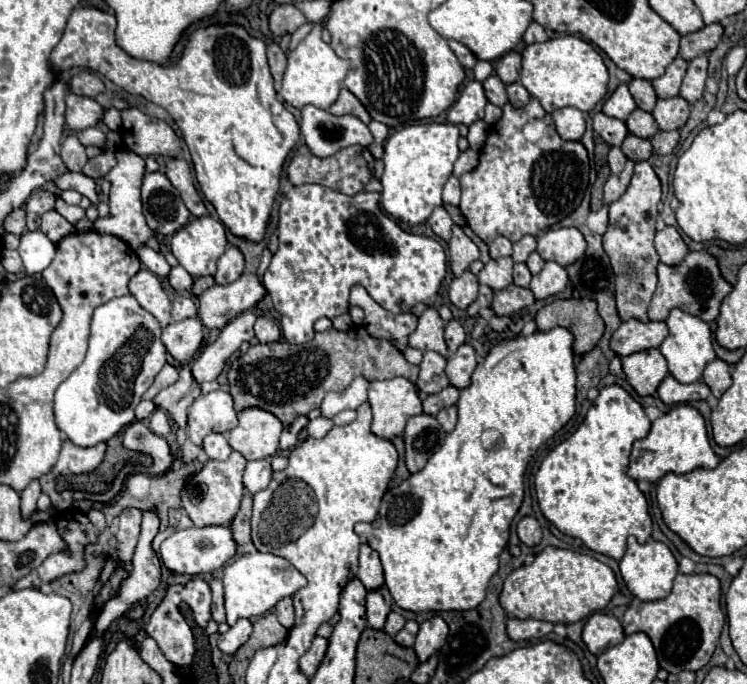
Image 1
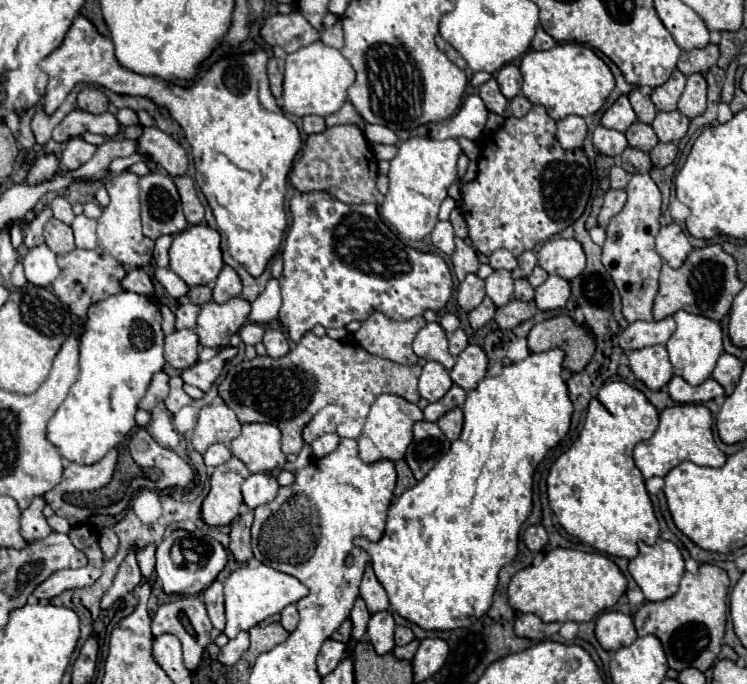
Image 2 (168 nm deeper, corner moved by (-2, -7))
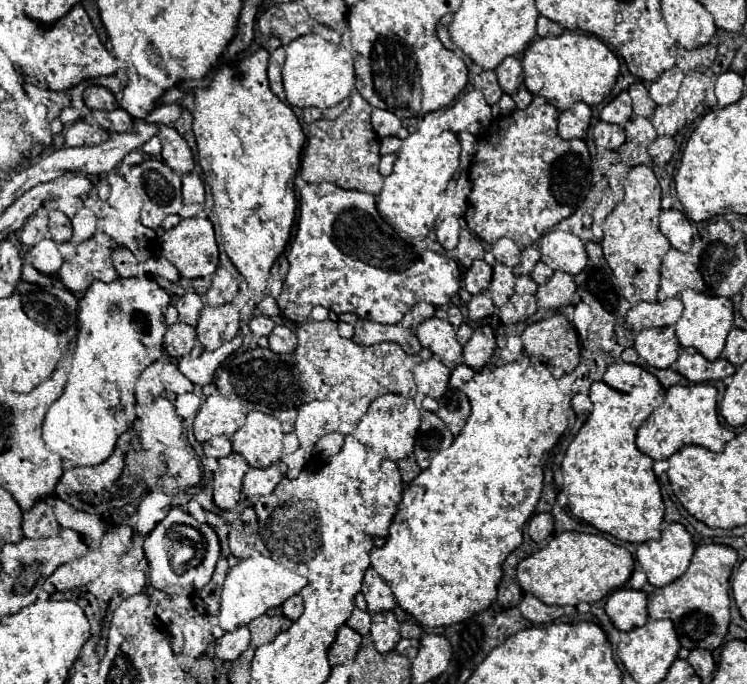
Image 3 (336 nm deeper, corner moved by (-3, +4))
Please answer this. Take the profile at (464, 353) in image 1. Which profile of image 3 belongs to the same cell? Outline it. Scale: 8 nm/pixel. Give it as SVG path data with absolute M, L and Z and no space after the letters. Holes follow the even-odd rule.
M479 325L471 333L467 345L463 347L463 353L461 353L463 355L463 363L473 367L473 369L481 367L485 363L485 359L489 357L489 353L493 351L493 347L495 347L495 341L493 341L491 329L485 327L485 325Z

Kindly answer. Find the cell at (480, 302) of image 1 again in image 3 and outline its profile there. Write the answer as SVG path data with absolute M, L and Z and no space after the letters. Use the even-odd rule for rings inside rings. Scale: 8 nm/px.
M481 291L481 293L471 297L471 301L467 303L467 309L469 309L469 317L473 321L477 321L477 319L487 317L487 315L491 315L495 311L495 301L493 301L489 291Z

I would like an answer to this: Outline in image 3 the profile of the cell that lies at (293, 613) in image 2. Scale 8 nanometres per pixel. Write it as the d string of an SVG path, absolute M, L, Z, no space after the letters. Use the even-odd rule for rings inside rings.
M295 593L295 595L291 595L281 607L283 607L283 615L285 615L285 617L297 619L297 617L303 613L303 599L301 599L299 593Z

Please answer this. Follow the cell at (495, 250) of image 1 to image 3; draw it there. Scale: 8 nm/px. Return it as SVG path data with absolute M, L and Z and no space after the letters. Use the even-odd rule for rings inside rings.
M507 237L497 239L497 241L493 243L493 249L491 249L491 251L493 251L497 263L505 263L505 265L509 265L509 267L517 265L519 255L521 255L519 245L517 245L513 239L507 239Z

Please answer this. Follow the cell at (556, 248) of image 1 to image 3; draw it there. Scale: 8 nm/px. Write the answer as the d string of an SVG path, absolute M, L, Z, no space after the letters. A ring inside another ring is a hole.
M551 229L539 239L541 259L551 269L561 269L565 273L579 273L587 263L587 251L581 237L571 231Z

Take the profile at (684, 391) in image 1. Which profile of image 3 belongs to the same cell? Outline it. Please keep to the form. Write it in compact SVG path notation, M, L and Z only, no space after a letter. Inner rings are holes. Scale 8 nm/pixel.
M682 349L675 361L675 371L689 383L709 383L729 377L727 361L705 361L695 349Z

